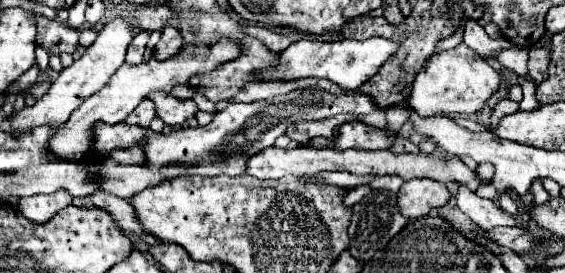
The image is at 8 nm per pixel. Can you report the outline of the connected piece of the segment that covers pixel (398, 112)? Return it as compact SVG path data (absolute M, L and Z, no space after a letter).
M404 106L388 108L388 110L386 110L386 122L388 122L388 124L386 124L386 132L388 132L388 134L396 134L406 120L408 120L408 112L406 112Z

